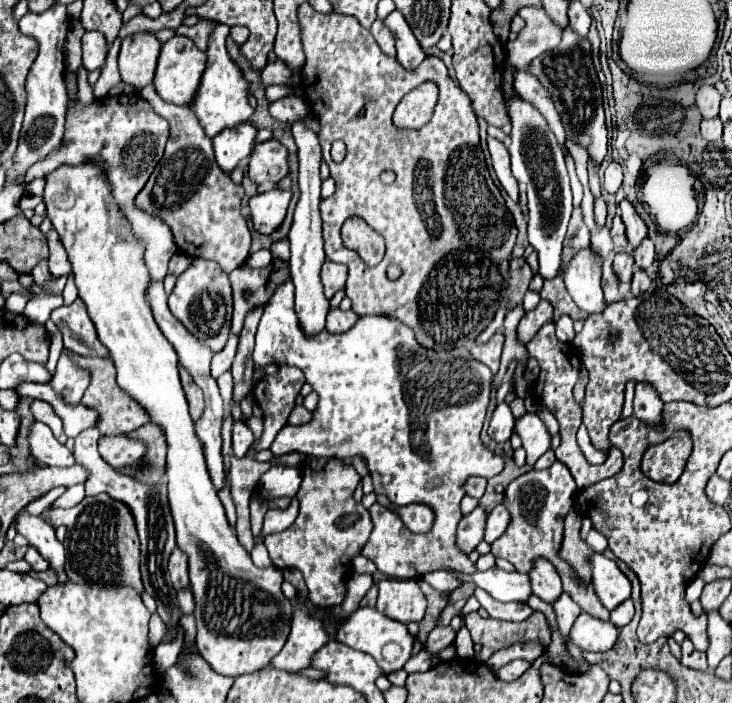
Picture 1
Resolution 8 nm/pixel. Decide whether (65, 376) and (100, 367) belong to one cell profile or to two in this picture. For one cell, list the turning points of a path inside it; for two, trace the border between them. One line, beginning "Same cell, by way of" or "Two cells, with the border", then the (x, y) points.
Two cells, with the border (63, 351), (68, 353), (68, 356), (71, 356), (71, 359), (77, 365), (90, 371), (91, 380), (89, 381), (88, 389), (84, 392), (81, 403)

